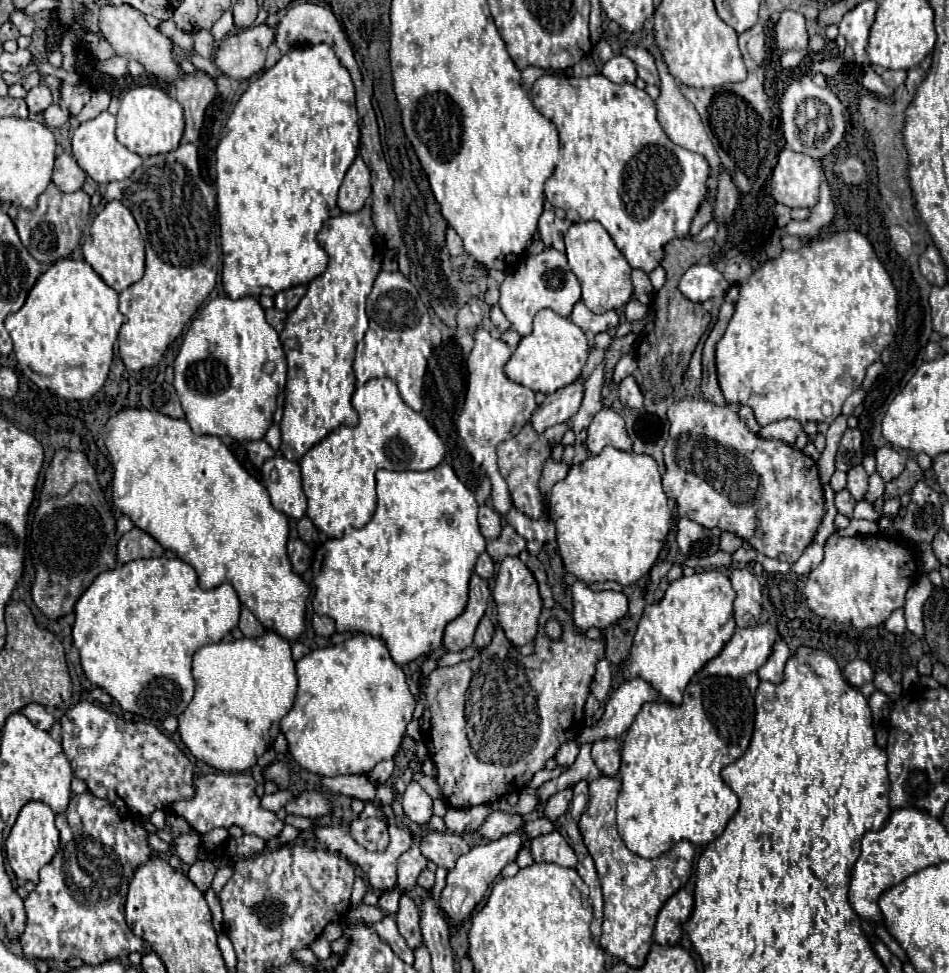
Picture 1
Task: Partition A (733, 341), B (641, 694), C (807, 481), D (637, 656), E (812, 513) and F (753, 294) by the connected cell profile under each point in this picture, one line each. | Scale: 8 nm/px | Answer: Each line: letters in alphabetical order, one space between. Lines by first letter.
A F
B
C E
D

